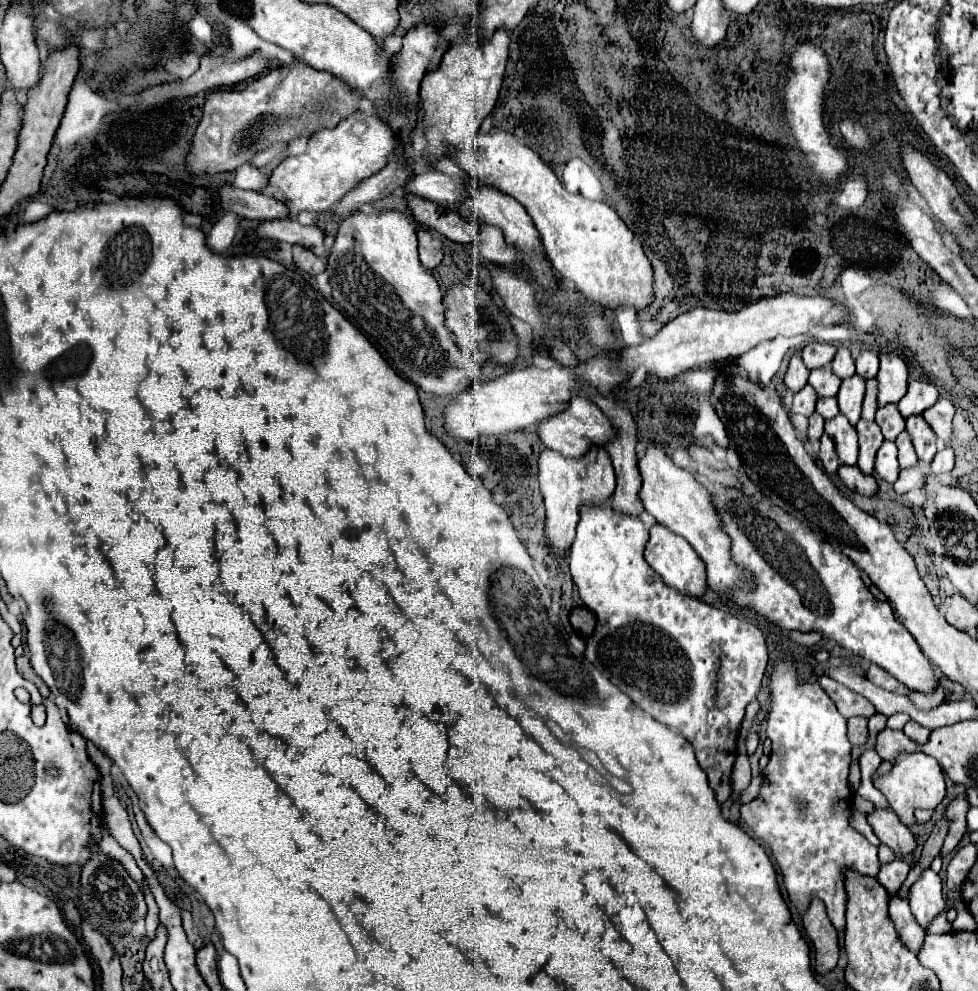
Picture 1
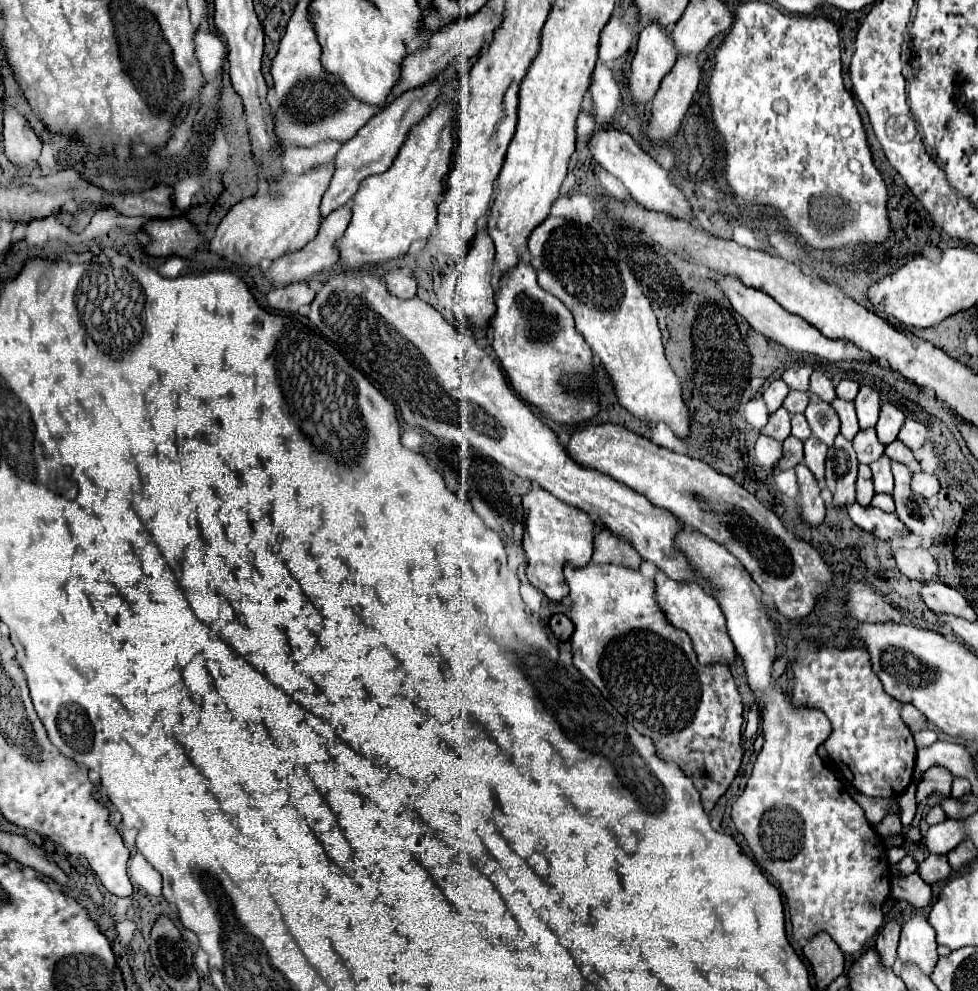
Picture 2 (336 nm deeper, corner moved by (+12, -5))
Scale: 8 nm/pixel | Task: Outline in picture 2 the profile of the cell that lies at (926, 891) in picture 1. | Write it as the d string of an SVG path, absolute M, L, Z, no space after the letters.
M914 914L904 922L898 946L898 958L902 962L914 962L924 974L930 974L936 966L936 932L928 924L924 914Z

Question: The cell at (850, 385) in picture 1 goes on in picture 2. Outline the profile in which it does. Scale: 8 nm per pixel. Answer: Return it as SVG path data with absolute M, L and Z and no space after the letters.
M812 394L810 404L804 414L806 414L806 420L812 428L812 436L816 436L818 440L832 446L836 434L840 432L840 418L838 418L836 410L832 408L832 404L822 402L818 396Z

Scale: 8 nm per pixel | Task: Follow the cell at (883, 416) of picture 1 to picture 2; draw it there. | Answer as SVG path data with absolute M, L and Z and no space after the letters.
M874 428L860 430L852 442L854 442L854 450L858 454L860 464L870 464L876 458L880 458L880 454L884 452L884 444L878 440Z

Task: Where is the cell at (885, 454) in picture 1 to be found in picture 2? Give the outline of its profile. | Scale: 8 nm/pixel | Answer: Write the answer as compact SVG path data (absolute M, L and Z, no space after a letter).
M860 464L858 468L858 482L856 482L856 502L868 506L874 496L874 484L872 484L872 470L868 464Z

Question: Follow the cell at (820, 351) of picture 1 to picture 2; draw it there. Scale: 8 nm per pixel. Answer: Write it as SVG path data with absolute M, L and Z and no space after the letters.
M798 364L798 366L788 368L788 370L782 374L782 380L784 380L792 390L808 390L810 374L812 374L812 366L808 366L808 364Z

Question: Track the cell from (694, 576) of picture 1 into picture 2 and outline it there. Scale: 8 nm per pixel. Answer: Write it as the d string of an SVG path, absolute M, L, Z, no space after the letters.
M662 570L656 572L654 582L656 582L656 602L660 604L668 622L672 622L676 628L684 630L692 638L694 650L698 654L698 662L700 664L716 664L716 662L730 664L734 660L736 652L734 652L732 640L728 638L728 632L726 632L724 614L722 614L718 602L712 598L712 594L694 580L676 582L676 580L668 578Z

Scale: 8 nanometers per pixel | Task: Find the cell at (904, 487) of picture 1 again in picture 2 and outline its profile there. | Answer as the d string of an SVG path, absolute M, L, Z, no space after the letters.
M876 494L872 498L872 506L878 506L882 510L888 510L888 512L894 512L894 500L890 494Z

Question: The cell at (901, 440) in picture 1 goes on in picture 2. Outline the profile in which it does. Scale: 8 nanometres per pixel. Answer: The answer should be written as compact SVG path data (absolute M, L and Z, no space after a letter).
M882 454L876 462L870 464L872 478L874 478L874 490L876 492L892 492L894 490L894 476L890 470L890 458Z

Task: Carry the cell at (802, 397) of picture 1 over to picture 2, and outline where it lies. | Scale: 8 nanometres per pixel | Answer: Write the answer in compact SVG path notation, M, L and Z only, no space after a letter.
M782 406L774 414L770 414L770 420L762 428L762 434L772 436L772 438L776 438L776 440L782 442L782 440L786 440L790 436L790 420L792 420L790 412Z

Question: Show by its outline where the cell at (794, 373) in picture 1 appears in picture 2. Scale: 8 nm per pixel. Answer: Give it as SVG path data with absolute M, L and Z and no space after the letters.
M782 378L774 380L774 382L768 386L768 390L762 394L762 398L764 398L768 410L770 410L770 412L778 410L778 408L782 406L784 398L788 396L788 392L790 392L790 388L788 388L788 384L786 384Z

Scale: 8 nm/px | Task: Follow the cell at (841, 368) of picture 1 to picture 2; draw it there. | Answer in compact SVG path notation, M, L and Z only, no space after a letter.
M814 370L812 378L810 378L810 392L820 396L824 402L832 402L836 398L836 388L822 370Z

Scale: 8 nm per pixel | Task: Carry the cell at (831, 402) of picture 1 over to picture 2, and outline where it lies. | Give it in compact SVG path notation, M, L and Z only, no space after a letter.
M794 414L792 416L792 434L800 440L808 440L810 436L810 426L806 422L806 416L804 414Z

